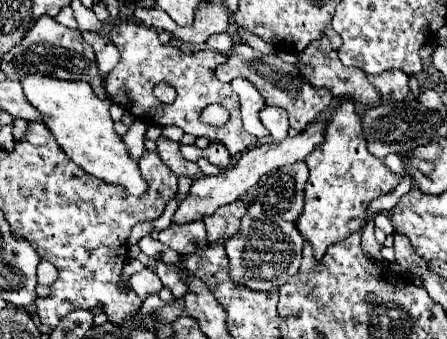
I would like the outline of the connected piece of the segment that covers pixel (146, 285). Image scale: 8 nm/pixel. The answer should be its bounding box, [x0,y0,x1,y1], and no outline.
[130,267,162,301]

